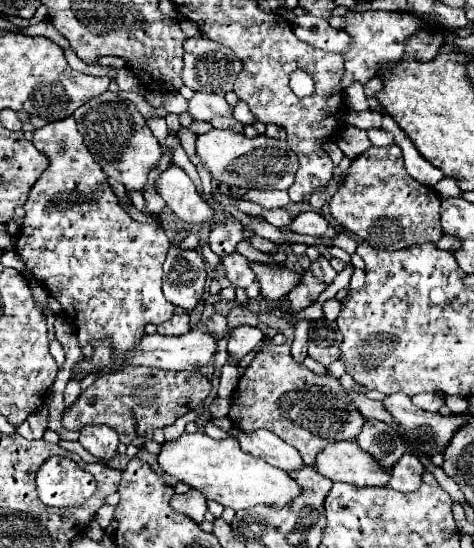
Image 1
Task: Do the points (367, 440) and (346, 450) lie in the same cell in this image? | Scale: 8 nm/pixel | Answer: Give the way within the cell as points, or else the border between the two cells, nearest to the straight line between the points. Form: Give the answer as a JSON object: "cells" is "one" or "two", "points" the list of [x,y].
{"cells":"two","points":[[355,440],[357,446],[362,451],[369,453],[371,458],[374,458],[380,464],[380,467],[384,467],[385,470],[391,470]]}

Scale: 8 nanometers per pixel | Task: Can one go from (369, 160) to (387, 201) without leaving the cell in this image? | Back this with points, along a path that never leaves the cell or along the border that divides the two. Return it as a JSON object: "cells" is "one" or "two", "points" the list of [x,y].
{"cells":"one","points":[[377,182]]}

